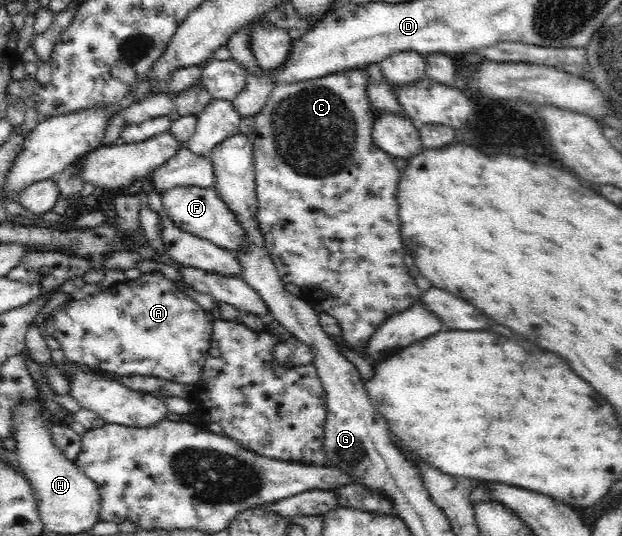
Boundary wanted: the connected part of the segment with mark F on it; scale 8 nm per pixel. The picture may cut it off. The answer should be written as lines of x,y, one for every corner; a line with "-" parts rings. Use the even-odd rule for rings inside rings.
175,187
161,195
161,202
168,217
182,231
207,239
228,251
236,252
246,247
244,228
238,224
234,212
230,211
214,188

